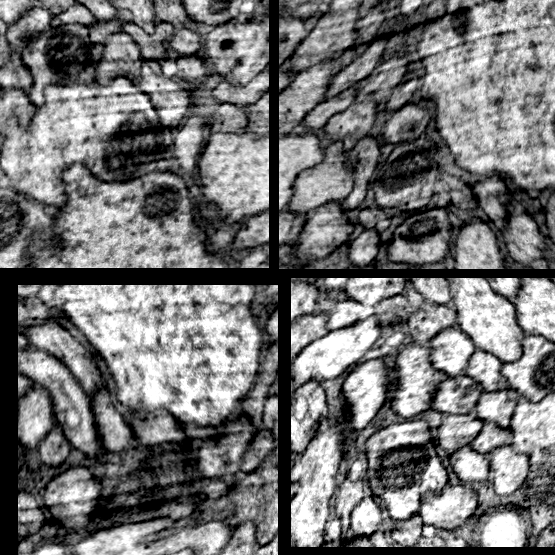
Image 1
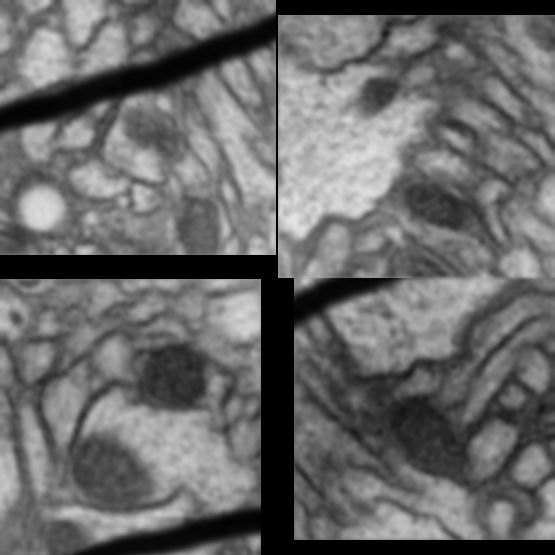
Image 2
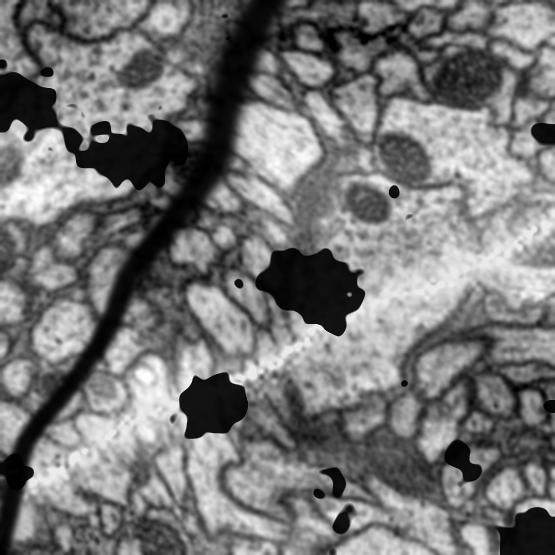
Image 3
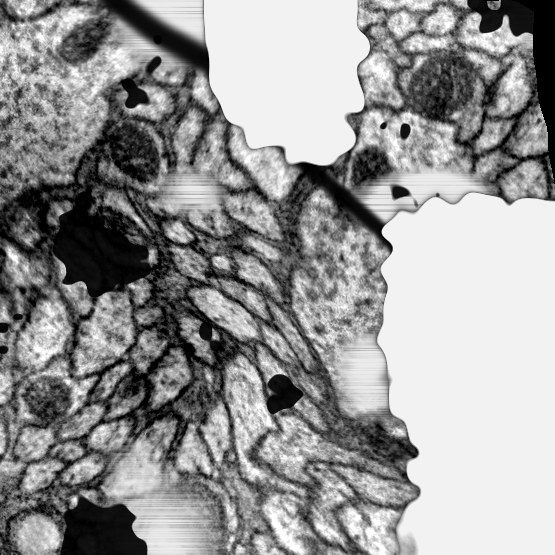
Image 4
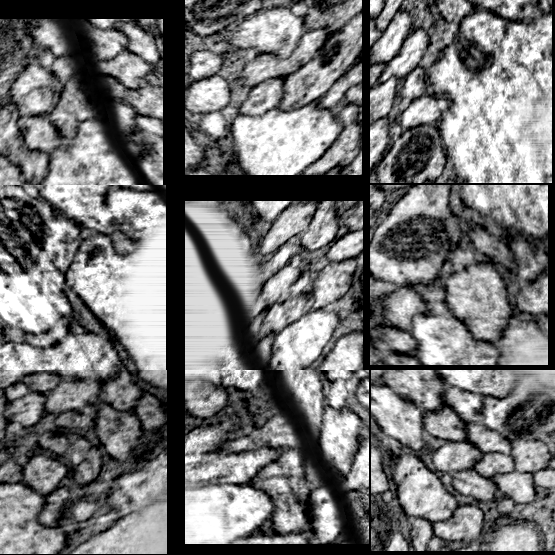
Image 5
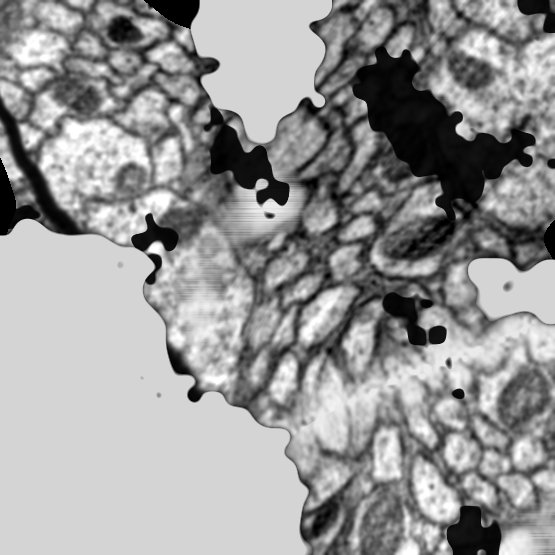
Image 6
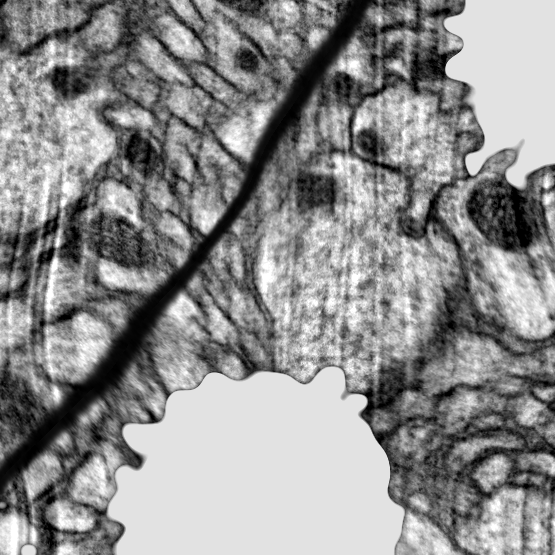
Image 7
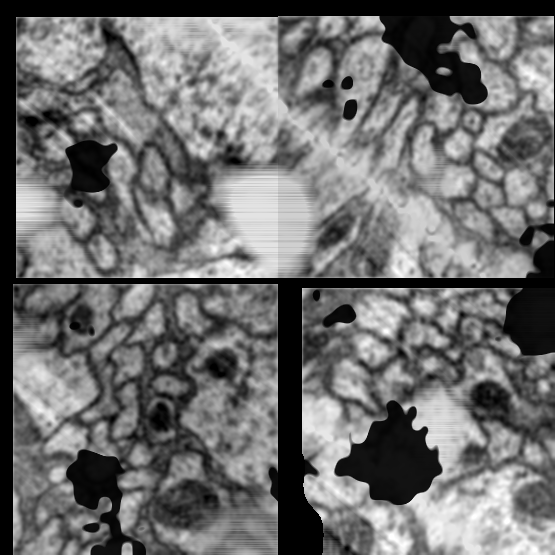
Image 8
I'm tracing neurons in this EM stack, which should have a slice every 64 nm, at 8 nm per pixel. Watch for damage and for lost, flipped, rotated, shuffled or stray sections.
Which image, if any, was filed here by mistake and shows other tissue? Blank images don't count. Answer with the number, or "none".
none

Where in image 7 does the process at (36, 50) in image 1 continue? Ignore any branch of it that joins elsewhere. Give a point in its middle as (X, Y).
(422, 74)

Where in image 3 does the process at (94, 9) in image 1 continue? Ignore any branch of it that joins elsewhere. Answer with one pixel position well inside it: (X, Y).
(428, 23)

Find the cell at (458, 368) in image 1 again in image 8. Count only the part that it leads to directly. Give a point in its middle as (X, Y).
(442, 106)

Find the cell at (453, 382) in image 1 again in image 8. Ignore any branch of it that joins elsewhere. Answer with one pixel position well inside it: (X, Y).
(458, 145)

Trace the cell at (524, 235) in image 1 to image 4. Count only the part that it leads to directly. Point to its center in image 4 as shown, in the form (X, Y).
(19, 269)

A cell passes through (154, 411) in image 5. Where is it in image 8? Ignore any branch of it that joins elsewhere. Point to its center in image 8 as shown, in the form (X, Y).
(181, 197)

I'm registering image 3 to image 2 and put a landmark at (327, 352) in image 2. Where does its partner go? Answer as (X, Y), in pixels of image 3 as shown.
(285, 394)

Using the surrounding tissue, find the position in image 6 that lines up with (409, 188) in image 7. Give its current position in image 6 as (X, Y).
(92, 220)

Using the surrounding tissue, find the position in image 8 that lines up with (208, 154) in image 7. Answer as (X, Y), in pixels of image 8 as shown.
(98, 415)

